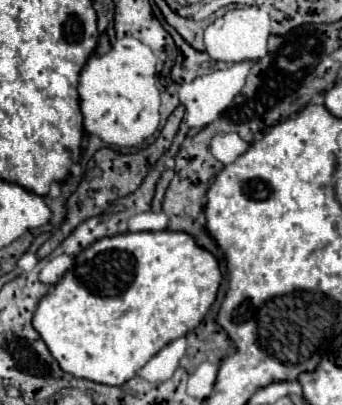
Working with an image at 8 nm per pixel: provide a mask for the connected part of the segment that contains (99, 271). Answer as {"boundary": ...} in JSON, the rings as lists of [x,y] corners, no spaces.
{"boundary":[[[159,231],[159,233],[121,233],[121,235],[113,235],[113,237],[103,237],[99,241],[95,241],[91,247],[87,247],[85,251],[81,251],[79,255],[75,255],[75,263],[73,267],[61,277],[61,281],[57,281],[57,285],[53,287],[53,291],[49,291],[37,305],[37,311],[33,315],[33,327],[37,329],[37,333],[41,335],[41,339],[45,341],[45,345],[49,347],[51,355],[57,359],[57,363],[61,365],[63,371],[71,373],[73,377],[83,377],[83,379],[91,379],[95,383],[105,383],[105,385],[123,385],[125,381],[129,381],[131,377],[137,375],[137,371],[161,349],[165,347],[169,341],[175,341],[177,337],[187,335],[189,331],[193,331],[205,317],[205,313],[209,311],[209,307],[213,305],[215,297],[217,297],[217,289],[221,283],[221,271],[219,271],[219,263],[217,259],[201,249],[195,239],[187,233],[177,233],[177,231]]]}

